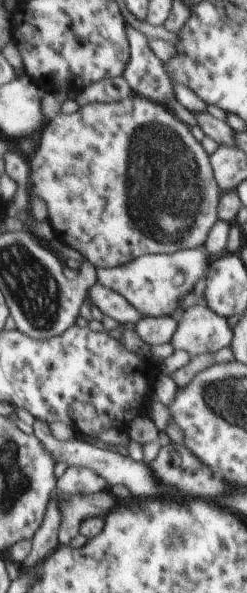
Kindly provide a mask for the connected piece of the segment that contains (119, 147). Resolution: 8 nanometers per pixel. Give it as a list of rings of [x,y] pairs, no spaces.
[[[133,94],[131,98],[122,101],[86,104],[74,113],[55,115],[38,139],[37,150],[34,152],[34,156],[28,160],[31,168],[28,188],[47,203],[50,223],[56,234],[55,238],[61,243],[69,244],[83,257],[87,257],[97,269],[120,267],[133,259],[148,254],[162,255],[176,253],[181,249],[203,248],[215,223],[220,219],[218,208],[223,190],[219,186],[217,177],[213,174],[213,165],[209,162],[209,154],[207,154],[202,141],[199,142],[193,136],[191,127],[176,119],[173,111],[163,102],[152,101],[147,97]]]

